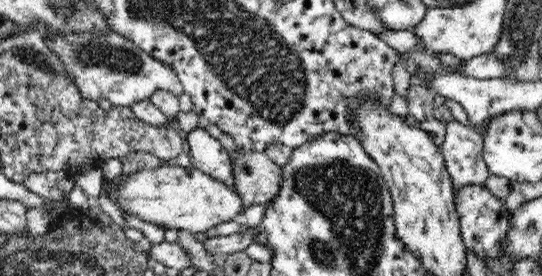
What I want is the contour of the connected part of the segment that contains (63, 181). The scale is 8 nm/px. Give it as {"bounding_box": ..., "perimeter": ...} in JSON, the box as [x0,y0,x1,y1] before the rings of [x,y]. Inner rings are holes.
{"bounding_box":[22,171,76,201],"perimeter":[[[49,171],[31,174],[24,179],[22,185],[45,199],[66,201],[71,191],[75,189],[76,182],[66,172]]]}

